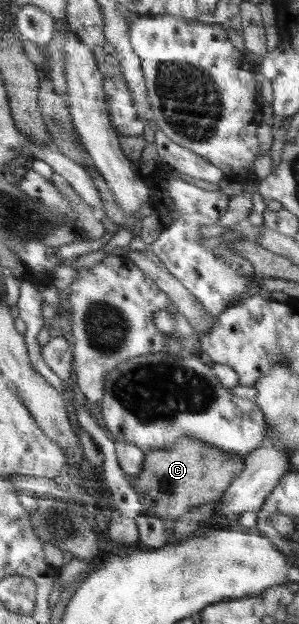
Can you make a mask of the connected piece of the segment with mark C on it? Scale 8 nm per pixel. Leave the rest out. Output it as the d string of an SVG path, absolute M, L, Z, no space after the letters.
M181 436L175 446L170 450L147 451L140 475L130 480L141 498L144 512L162 519L167 526L196 506L218 502L246 467L244 456L224 452L214 444L191 436Z

